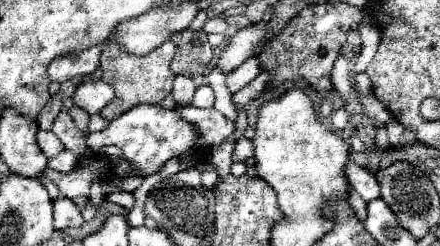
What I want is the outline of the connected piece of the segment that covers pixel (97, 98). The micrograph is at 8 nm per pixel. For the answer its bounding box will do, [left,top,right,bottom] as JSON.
[72,80,114,114]

